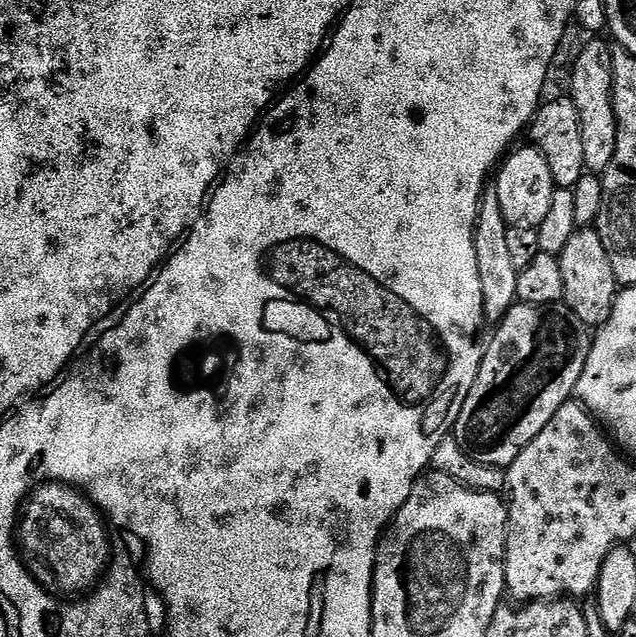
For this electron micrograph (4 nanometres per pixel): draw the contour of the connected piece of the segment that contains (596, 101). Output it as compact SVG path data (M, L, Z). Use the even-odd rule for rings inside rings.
M589 37L589 42L580 50L576 63L572 66L572 103L578 108L578 124L582 128L582 160L585 167L592 172L602 172L614 160L614 144L618 144L618 128L616 117L612 111L612 56L613 47L610 48L602 40L603 37Z

